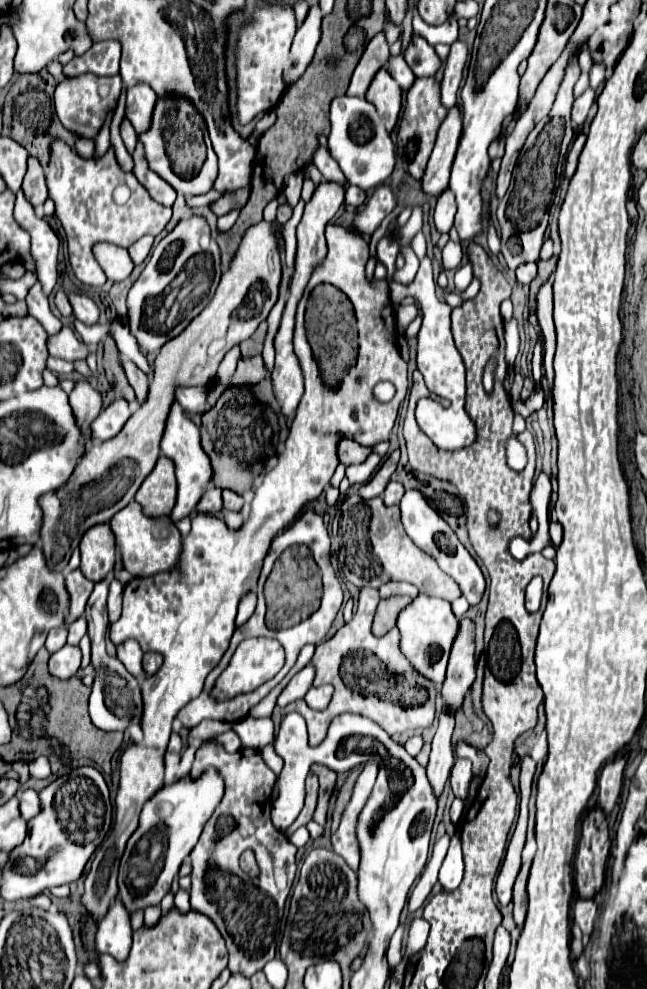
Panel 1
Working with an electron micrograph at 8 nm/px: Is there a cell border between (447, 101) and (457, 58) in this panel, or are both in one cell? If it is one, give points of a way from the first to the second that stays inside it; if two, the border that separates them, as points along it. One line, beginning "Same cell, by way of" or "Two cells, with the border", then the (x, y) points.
Same cell, by way of (447, 80)

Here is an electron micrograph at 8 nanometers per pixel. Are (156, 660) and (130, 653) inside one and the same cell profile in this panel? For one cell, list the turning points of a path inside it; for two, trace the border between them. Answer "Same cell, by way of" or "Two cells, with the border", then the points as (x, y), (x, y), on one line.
Two cells, with the border (144, 652), (144, 656), (142, 659), (142, 667), (145, 671), (144, 677)

